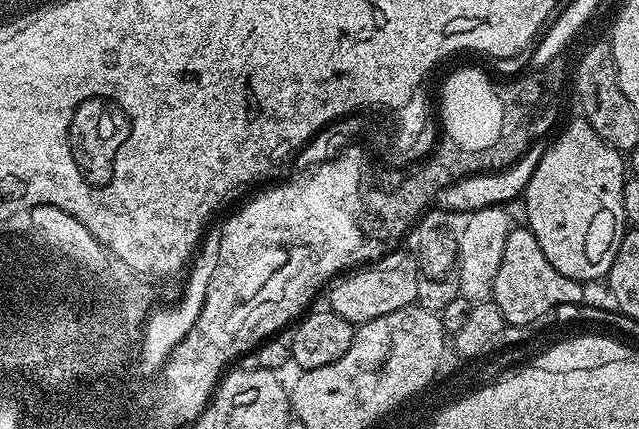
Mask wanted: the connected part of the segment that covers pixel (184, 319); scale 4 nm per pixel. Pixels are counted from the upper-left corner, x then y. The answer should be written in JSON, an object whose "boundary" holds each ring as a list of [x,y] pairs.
{"boundary":[[[217,223],[212,224],[204,232],[188,270],[190,273],[181,299],[169,307],[156,308],[148,314],[139,342],[138,365],[154,371],[162,371],[173,349],[181,343],[185,334],[189,333],[193,325],[196,324],[197,317],[200,316],[201,309],[204,308],[209,283],[213,279],[213,273],[216,272],[216,267],[219,264],[221,233],[222,226]]]}

